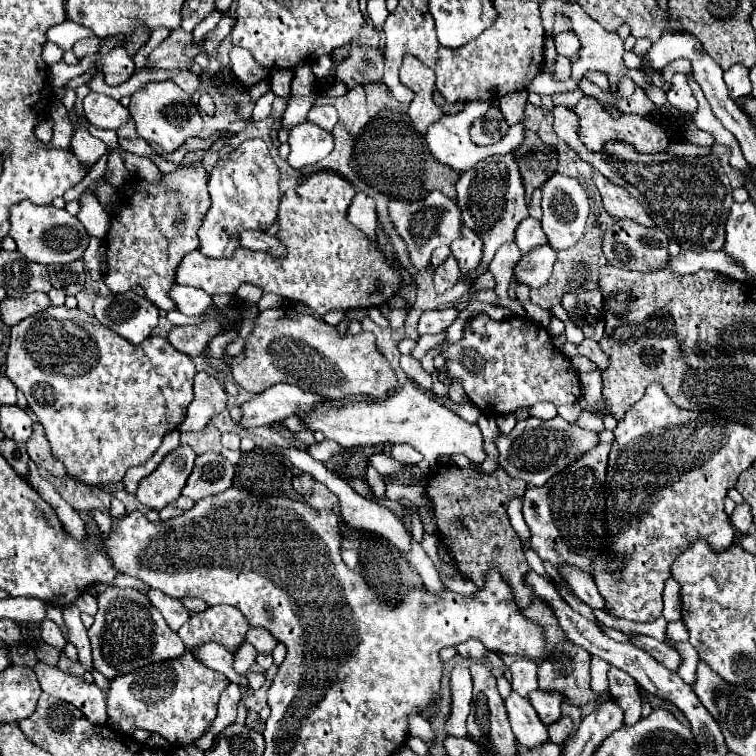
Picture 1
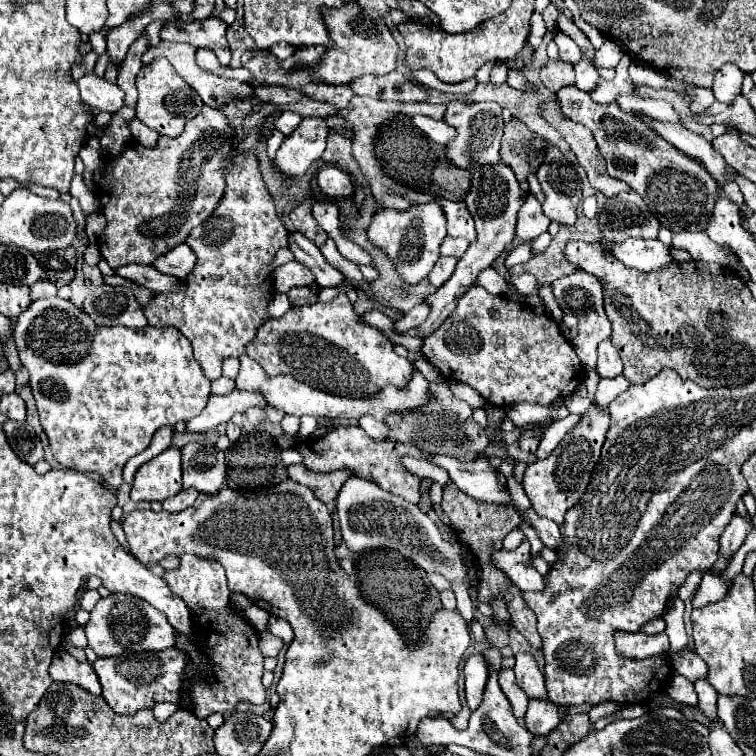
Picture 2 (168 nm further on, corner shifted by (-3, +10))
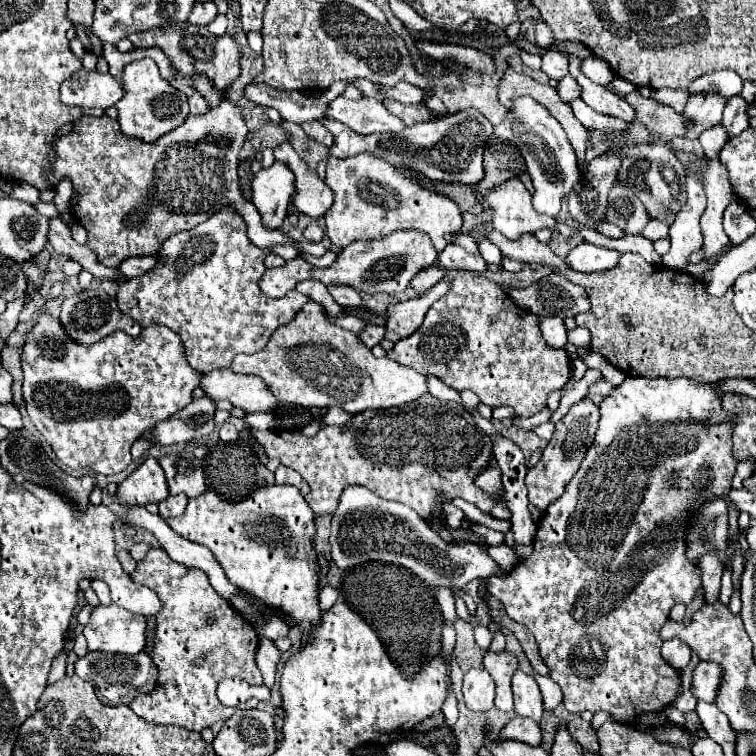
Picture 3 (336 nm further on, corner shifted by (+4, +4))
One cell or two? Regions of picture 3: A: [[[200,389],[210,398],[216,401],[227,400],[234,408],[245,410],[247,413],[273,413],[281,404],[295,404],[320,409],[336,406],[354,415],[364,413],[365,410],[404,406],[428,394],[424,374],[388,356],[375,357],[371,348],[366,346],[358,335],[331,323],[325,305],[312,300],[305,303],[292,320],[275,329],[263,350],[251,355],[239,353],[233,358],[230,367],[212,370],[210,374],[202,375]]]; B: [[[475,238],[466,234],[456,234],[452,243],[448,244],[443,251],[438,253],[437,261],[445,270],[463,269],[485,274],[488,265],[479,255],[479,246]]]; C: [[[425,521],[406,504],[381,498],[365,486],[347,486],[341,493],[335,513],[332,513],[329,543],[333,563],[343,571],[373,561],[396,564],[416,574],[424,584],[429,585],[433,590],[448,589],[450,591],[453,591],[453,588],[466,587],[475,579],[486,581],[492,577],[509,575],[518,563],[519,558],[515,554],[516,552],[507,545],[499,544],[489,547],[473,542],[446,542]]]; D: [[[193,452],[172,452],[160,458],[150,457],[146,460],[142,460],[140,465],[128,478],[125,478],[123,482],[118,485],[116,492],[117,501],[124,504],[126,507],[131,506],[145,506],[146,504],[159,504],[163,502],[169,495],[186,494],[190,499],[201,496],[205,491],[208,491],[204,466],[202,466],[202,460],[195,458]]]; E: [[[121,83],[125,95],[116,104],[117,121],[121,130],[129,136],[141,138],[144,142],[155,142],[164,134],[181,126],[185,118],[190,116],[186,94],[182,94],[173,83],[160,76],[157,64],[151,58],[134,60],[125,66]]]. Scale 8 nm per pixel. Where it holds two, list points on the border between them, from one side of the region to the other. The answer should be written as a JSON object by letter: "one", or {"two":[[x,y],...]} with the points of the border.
{"A":{"two":[[230,366],[237,372],[256,374],[280,404]]},"B":{"two":[[452,243],[459,243],[471,253],[478,255]]},"C":{"two":[[486,546],[486,552],[501,567],[509,571]]},"D":{"two":[[158,458],[157,461],[164,473],[170,494]]},"E":"one"}

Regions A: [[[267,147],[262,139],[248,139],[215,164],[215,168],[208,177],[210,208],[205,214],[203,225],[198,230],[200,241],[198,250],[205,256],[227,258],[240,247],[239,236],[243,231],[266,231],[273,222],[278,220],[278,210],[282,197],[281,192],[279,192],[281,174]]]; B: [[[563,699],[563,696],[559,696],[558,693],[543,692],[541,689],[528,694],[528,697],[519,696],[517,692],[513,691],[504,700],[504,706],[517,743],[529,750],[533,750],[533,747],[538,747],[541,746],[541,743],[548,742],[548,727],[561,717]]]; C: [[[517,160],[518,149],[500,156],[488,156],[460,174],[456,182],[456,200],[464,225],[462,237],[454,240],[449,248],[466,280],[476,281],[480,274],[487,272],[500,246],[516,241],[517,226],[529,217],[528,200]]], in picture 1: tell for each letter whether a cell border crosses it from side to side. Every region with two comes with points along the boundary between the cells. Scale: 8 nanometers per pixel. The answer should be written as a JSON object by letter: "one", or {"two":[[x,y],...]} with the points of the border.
{"A":"one","B":{"two":[[528,697],[531,707],[548,726]]},"C":{"two":[[463,225],[466,225],[477,235],[483,246],[480,263],[463,277]]}}

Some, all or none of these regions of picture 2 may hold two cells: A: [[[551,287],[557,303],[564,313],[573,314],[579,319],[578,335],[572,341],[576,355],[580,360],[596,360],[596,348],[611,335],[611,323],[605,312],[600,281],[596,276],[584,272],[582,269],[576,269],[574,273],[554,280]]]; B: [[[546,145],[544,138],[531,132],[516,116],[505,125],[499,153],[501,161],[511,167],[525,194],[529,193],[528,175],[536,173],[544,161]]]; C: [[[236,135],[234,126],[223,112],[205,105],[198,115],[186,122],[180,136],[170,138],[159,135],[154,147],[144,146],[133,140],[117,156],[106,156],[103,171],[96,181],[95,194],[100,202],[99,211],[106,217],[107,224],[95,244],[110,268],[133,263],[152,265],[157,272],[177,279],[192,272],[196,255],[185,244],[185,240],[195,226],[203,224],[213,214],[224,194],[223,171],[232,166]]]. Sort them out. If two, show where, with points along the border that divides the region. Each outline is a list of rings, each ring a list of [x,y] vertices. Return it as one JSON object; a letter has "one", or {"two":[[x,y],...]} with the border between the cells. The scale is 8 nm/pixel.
{"A":"one","B":"one","C":{"two":[[184,243],[179,243],[165,251],[152,264]]}}

